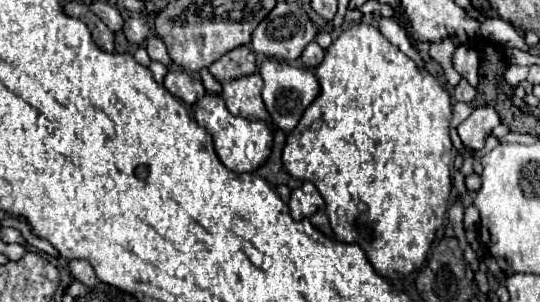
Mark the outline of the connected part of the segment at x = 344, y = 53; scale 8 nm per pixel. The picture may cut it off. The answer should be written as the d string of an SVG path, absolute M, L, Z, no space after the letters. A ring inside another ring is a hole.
M359 23L359 25L353 25L347 31L343 31L339 35L339 39L335 39L333 45L325 51L325 59L315 69L315 75L319 79L321 93L305 109L305 113L303 113L301 121L297 123L297 127L287 135L287 143L285 143L285 149L283 149L283 165L285 165L289 175L293 175L295 179L311 181L319 189L321 197L325 199L327 217L329 217L329 223L331 223L331 229L333 229L337 241L357 243L367 253L373 269L381 277L387 277L387 279L407 277L415 269L419 269L423 265L423 261L427 259L427 251L431 247L435 231L443 223L445 213L447 213L447 201L449 201L449 195L451 195L451 167L453 167L453 159L455 159L453 143L451 143L451 137L449 137L451 97L431 73L427 73L425 69L419 69L405 53L401 53L395 45L391 45L381 35L379 29L375 29L373 25L367 25L367 23ZM361 203L365 205L365 211L361 211L361 207L359 207Z

